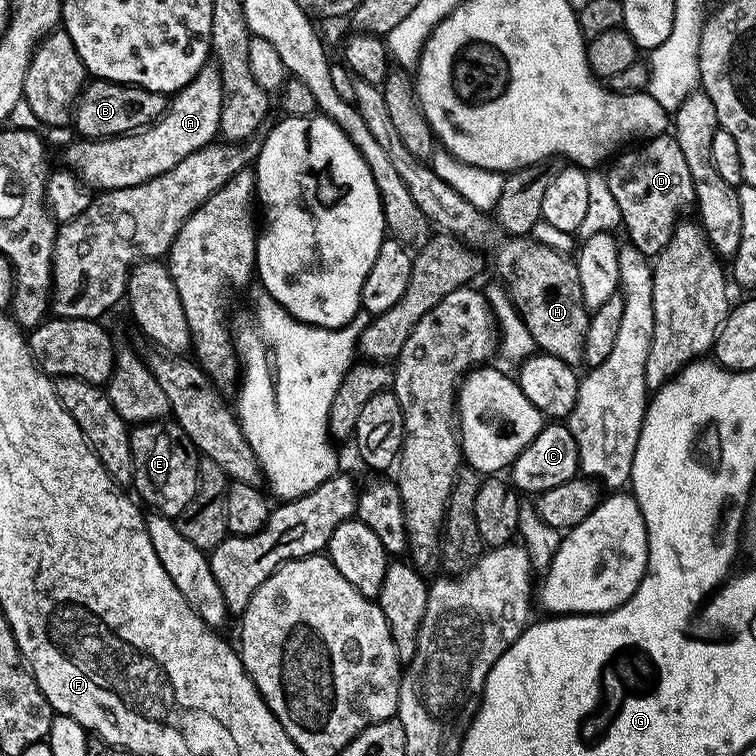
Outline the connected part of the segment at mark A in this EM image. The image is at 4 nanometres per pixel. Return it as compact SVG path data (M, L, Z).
M206 66L185 87L171 97L164 115L158 117L147 128L139 132L129 132L126 136L109 136L106 140L76 141L64 152L64 160L69 169L92 190L109 188L133 188L150 178L158 178L182 158L197 152L217 139L222 114L222 78L220 69Z

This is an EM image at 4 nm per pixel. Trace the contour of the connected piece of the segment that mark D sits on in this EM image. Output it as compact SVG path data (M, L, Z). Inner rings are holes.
M665 134L621 151L611 164L608 192L628 227L627 241L644 256L655 258L670 242L682 219L680 207L696 195L686 157L678 147L675 135Z

